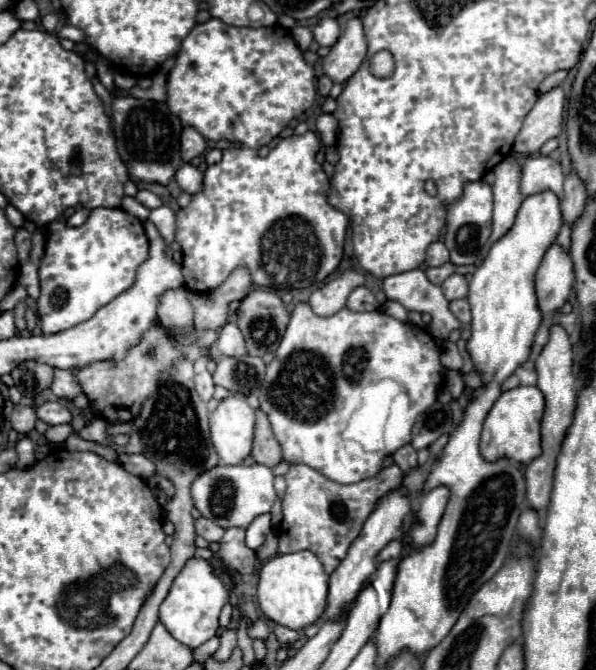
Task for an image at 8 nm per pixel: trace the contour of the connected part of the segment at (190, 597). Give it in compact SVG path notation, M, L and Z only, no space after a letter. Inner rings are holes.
M194 557L186 563L186 567L178 573L174 579L166 599L160 605L158 611L158 621L168 629L168 633L176 639L182 641L188 649L198 649L202 643L212 639L218 631L218 617L228 599L228 591L224 589L222 581L212 573L212 567L208 565L206 559Z

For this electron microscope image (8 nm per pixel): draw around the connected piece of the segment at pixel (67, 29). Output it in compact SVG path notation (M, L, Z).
M64 25L58 32L58 37L60 39L69 39L75 43L78 43L79 41L86 41L86 36L84 35L83 31L71 25Z

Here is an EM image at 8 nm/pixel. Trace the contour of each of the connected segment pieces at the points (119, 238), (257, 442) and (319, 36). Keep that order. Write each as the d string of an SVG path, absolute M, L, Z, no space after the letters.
M92 209L80 227L52 221L48 225L46 253L40 263L42 293L38 297L38 315L42 331L46 335L60 333L88 321L102 305L134 283L136 269L146 257L148 239L142 221L124 209Z
M260 409L256 411L256 431L254 431L252 457L256 463L262 463L266 467L276 467L282 461L282 449L272 433L266 413Z
M324 17L320 19L320 23L312 29L314 33L314 41L322 47L332 47L334 41L338 39L340 35L340 27L338 27L338 21L332 19L332 17Z

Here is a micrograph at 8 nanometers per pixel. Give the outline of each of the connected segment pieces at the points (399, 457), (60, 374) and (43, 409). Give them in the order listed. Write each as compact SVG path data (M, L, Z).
M404 445L402 449L398 449L394 453L394 463L402 469L404 475L408 475L412 469L418 467L418 461L416 461L416 449L412 445Z
M54 369L54 381L52 381L50 389L52 389L52 393L54 393L56 397L60 397L60 399L64 399L64 397L74 399L76 395L82 393L82 389L80 389L80 385L74 381L72 373L70 373L70 371L64 371L64 369Z
M46 401L36 409L38 419L42 419L48 425L60 425L60 423L70 423L72 413L66 405L58 403L58 401Z

